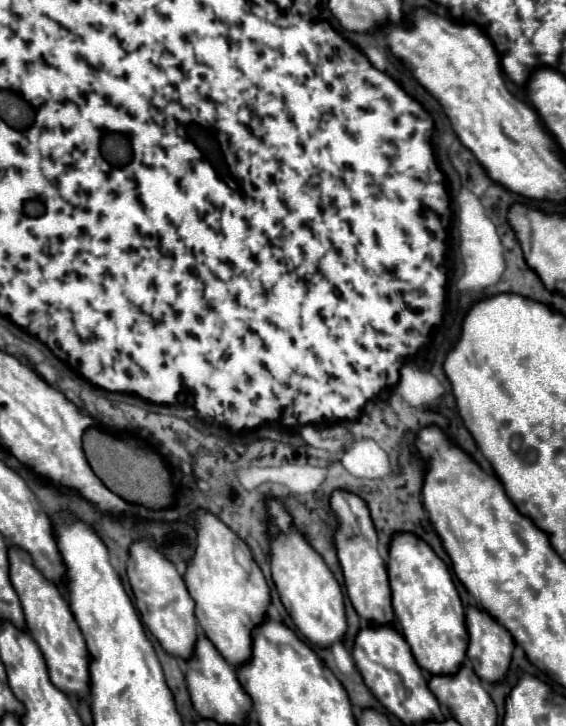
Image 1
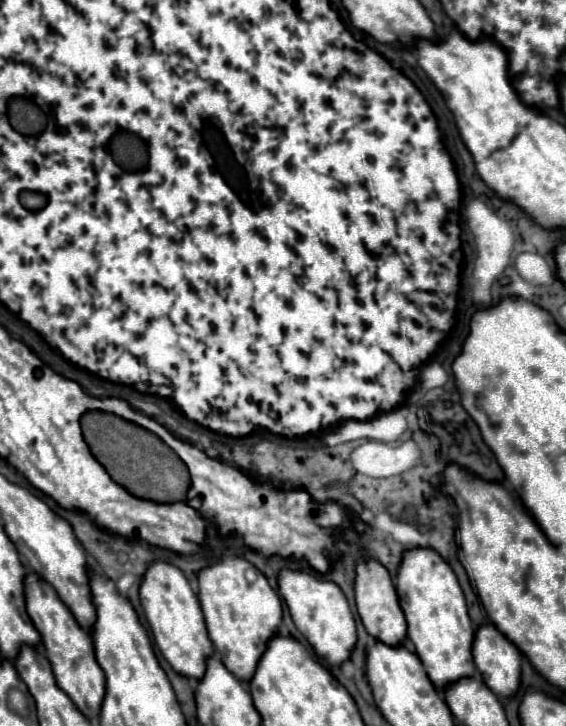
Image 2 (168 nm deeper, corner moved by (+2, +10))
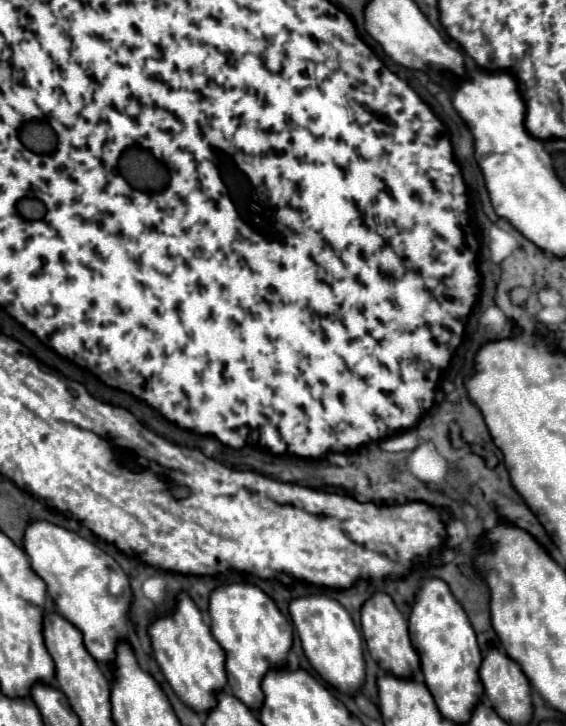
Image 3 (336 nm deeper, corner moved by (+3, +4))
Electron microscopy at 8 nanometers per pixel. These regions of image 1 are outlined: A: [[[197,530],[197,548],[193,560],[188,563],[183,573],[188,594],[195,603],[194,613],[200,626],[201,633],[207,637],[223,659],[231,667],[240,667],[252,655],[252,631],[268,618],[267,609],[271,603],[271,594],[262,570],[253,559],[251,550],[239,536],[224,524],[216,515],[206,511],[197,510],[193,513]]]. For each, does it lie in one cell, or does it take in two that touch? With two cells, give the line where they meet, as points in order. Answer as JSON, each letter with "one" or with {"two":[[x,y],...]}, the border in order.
{"A":"one"}

